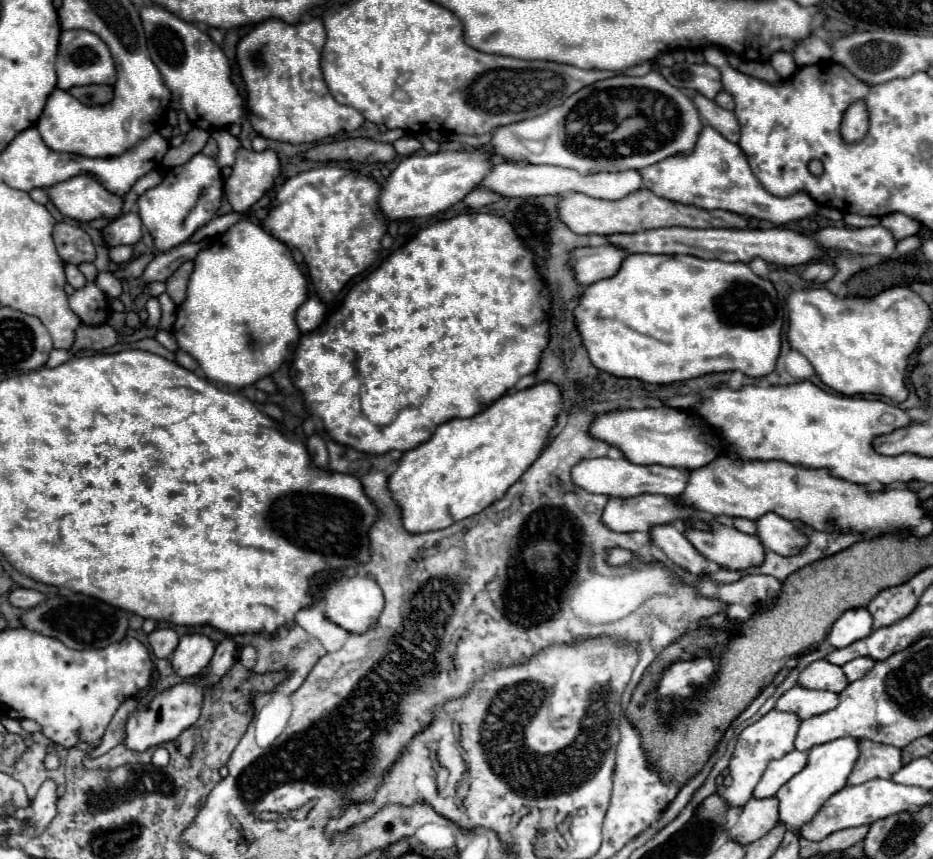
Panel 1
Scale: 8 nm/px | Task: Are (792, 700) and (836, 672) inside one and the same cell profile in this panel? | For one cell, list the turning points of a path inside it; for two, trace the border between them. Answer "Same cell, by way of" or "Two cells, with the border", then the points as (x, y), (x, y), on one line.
Two cells, with the border (797, 685), (802, 686), (802, 688), (810, 690), (823, 690), (839, 693)

